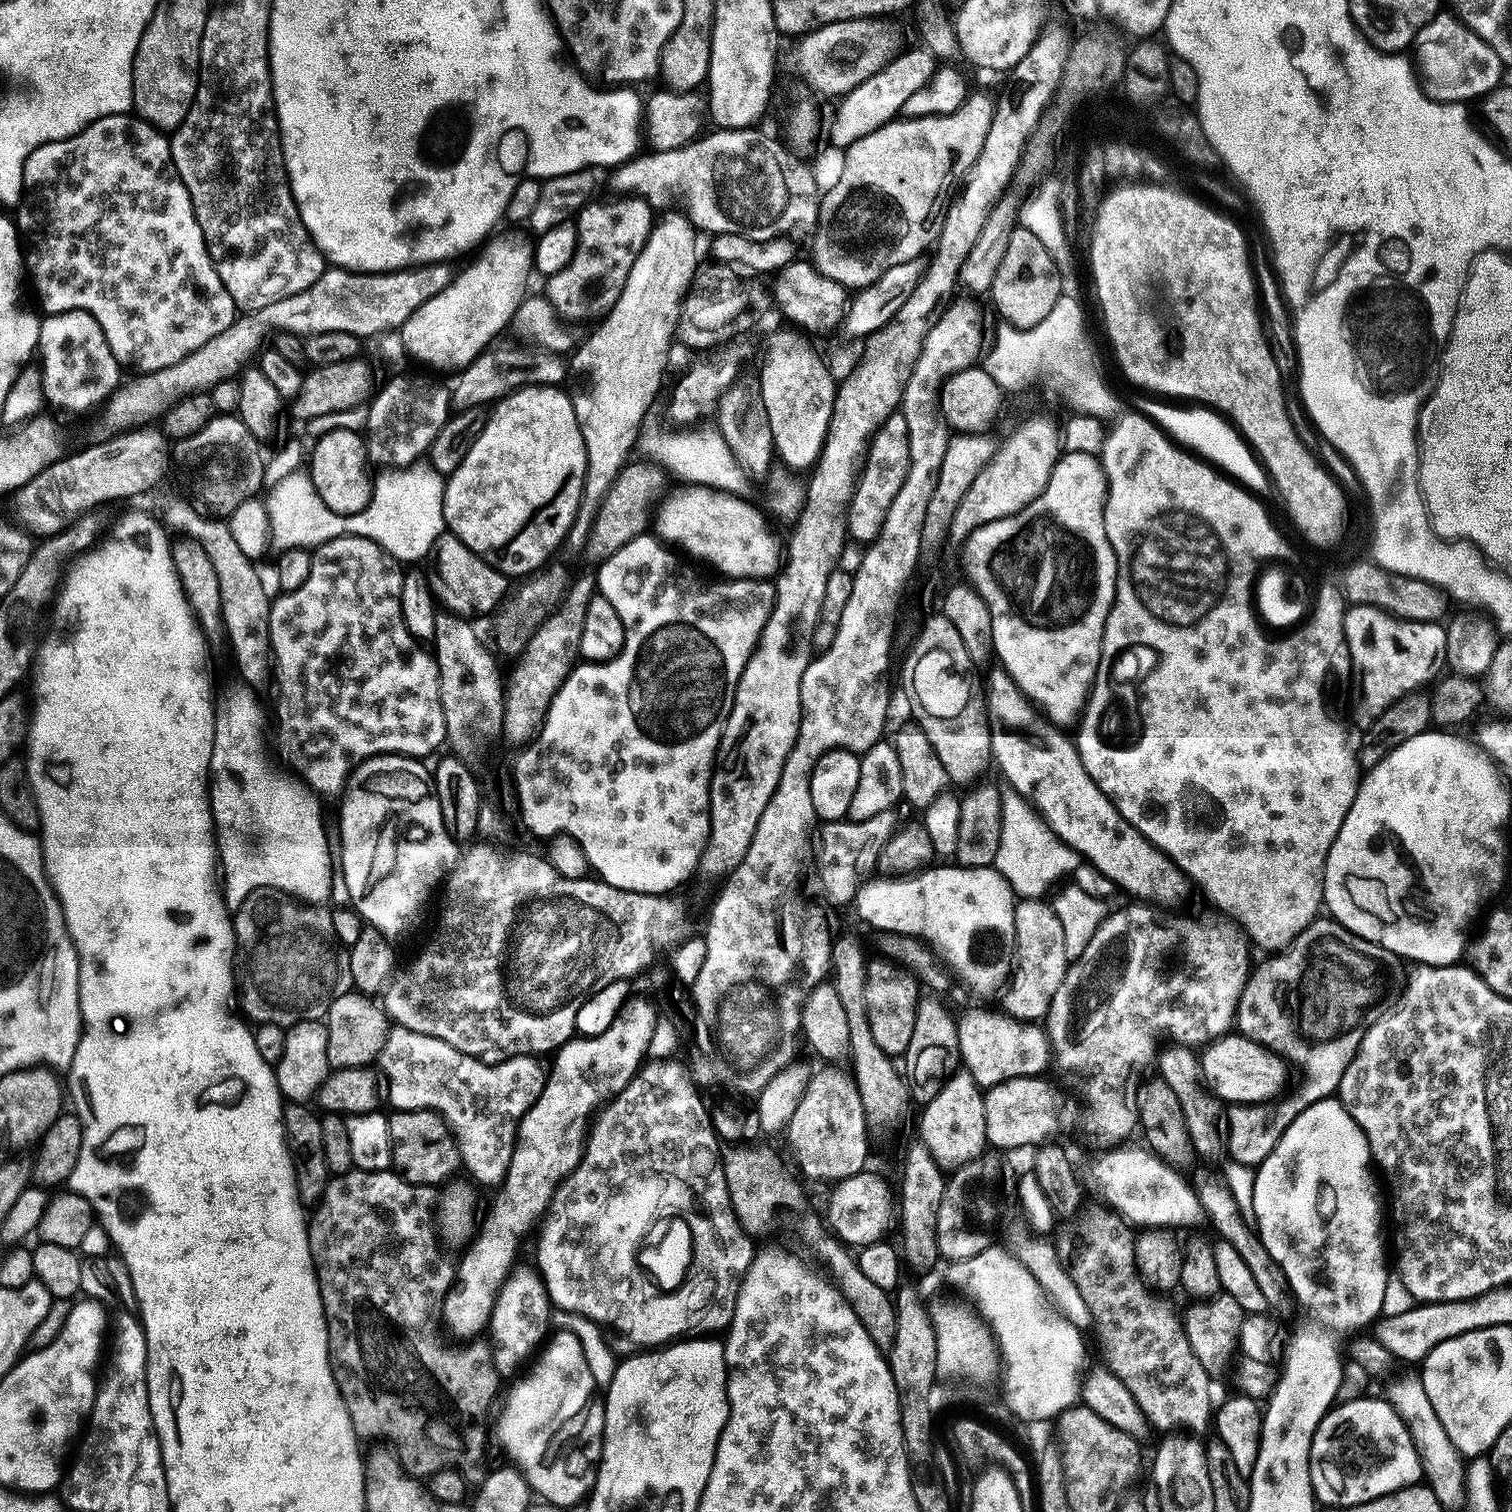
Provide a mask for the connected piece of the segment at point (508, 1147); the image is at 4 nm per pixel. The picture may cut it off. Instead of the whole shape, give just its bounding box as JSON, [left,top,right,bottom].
[378,1026,546,1186]

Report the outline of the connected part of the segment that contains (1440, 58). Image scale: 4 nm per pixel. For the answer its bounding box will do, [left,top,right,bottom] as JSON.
[1414,14,1506,104]

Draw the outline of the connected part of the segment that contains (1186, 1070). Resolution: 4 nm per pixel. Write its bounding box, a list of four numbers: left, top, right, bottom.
[1156,1045,1225,1160]

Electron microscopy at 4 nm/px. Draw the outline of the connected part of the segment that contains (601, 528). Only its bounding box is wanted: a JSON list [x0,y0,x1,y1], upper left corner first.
[582,462,666,562]

